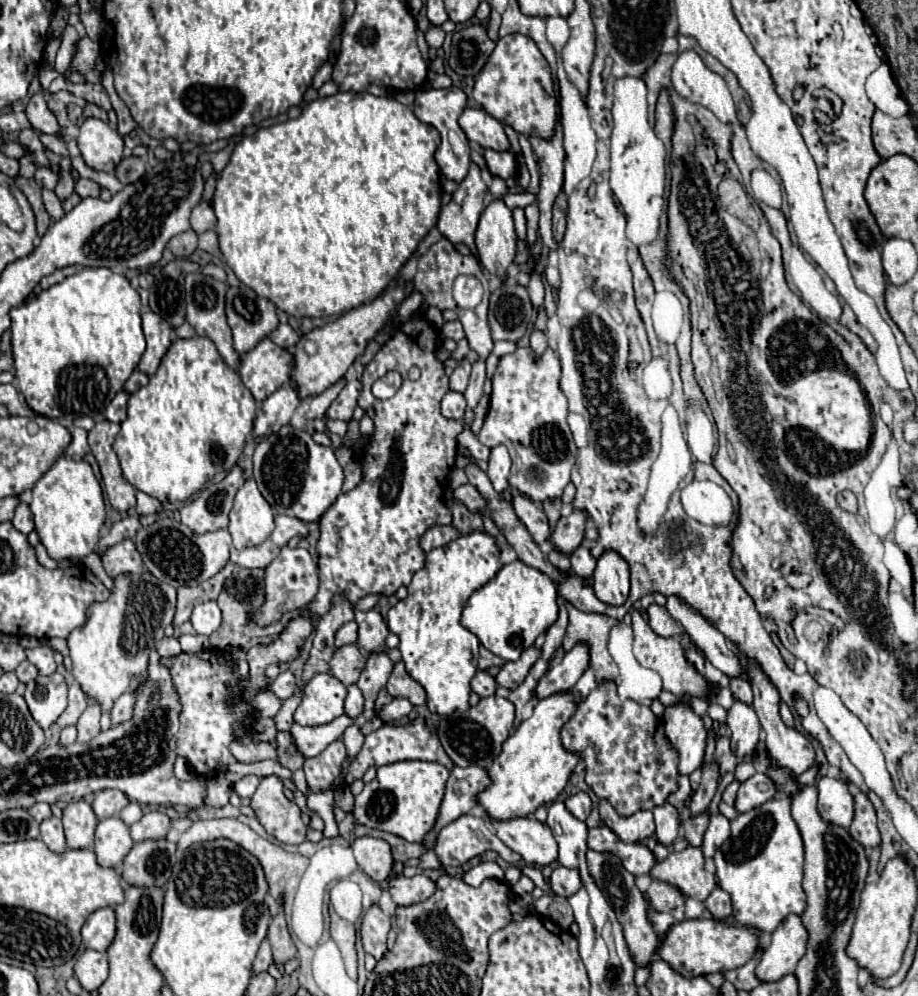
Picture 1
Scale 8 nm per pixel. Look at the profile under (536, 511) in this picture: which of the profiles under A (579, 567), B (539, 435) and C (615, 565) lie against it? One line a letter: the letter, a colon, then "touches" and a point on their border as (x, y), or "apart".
A: apart
B: touches (528, 497)
C: apart

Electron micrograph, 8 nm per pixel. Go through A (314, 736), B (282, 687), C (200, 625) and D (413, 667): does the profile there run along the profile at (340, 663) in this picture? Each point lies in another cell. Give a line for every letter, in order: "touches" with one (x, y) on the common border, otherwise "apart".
A: apart
B: apart
C: apart
D: apart

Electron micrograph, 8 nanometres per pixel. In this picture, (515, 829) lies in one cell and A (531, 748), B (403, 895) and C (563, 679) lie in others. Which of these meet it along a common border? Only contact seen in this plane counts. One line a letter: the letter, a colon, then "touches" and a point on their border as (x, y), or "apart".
A: touches (510, 818)
B: apart
C: apart

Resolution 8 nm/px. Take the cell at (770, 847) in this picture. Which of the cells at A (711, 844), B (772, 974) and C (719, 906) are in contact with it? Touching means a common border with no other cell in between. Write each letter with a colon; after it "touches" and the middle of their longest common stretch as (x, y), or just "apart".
A: touches (726, 840)
B: touches (785, 918)
C: touches (729, 897)

